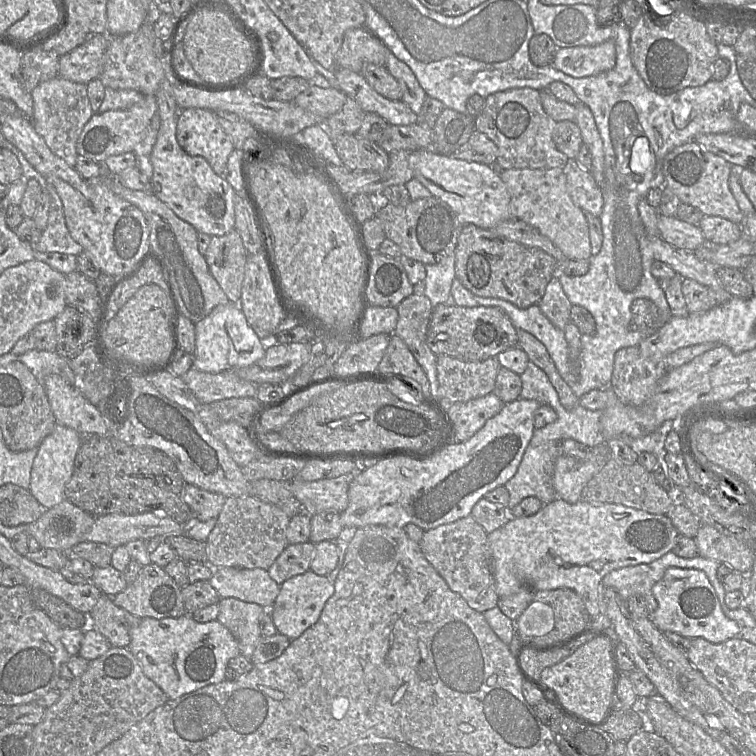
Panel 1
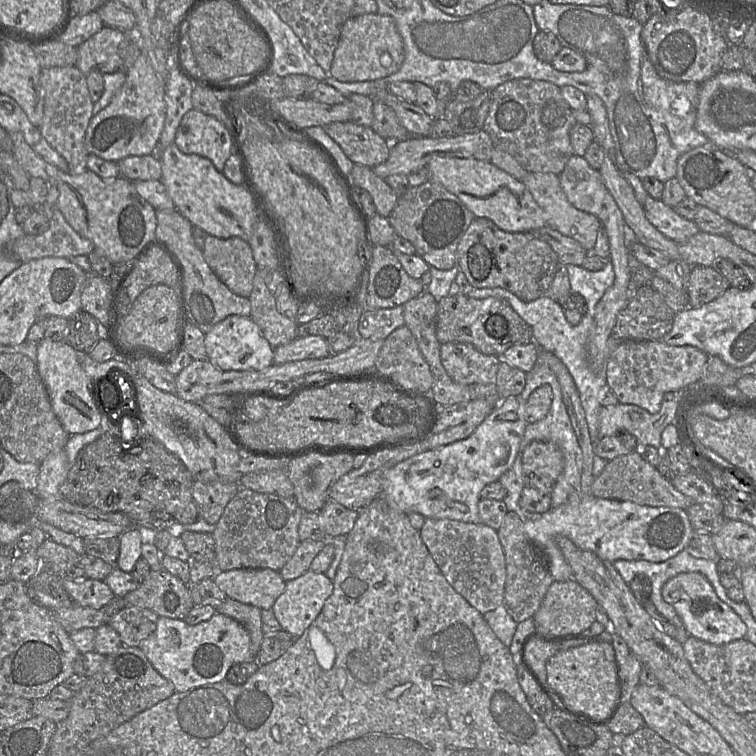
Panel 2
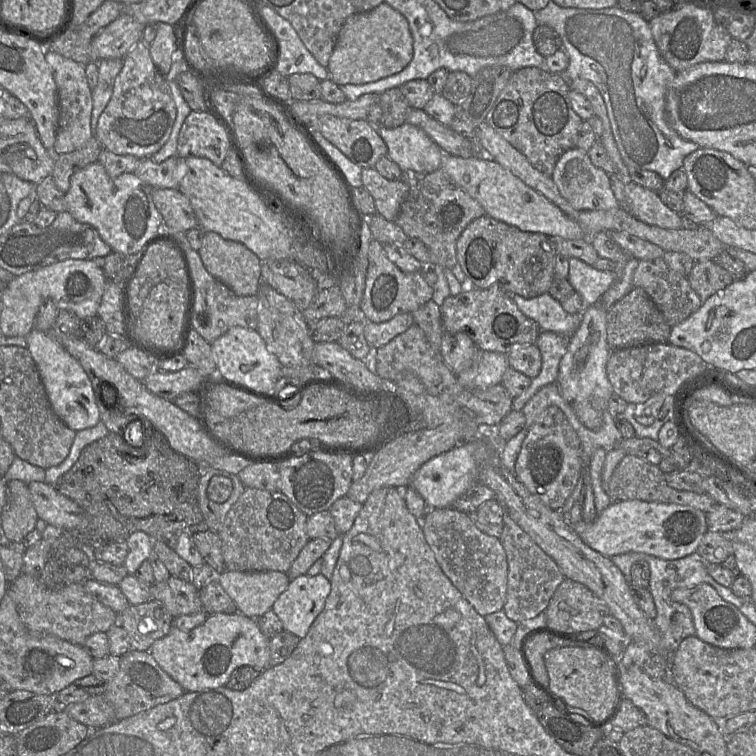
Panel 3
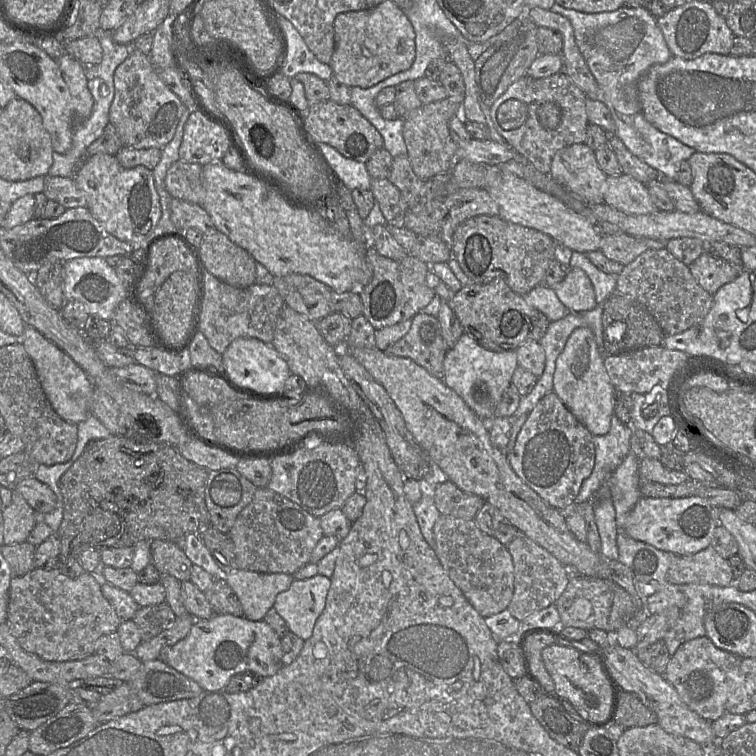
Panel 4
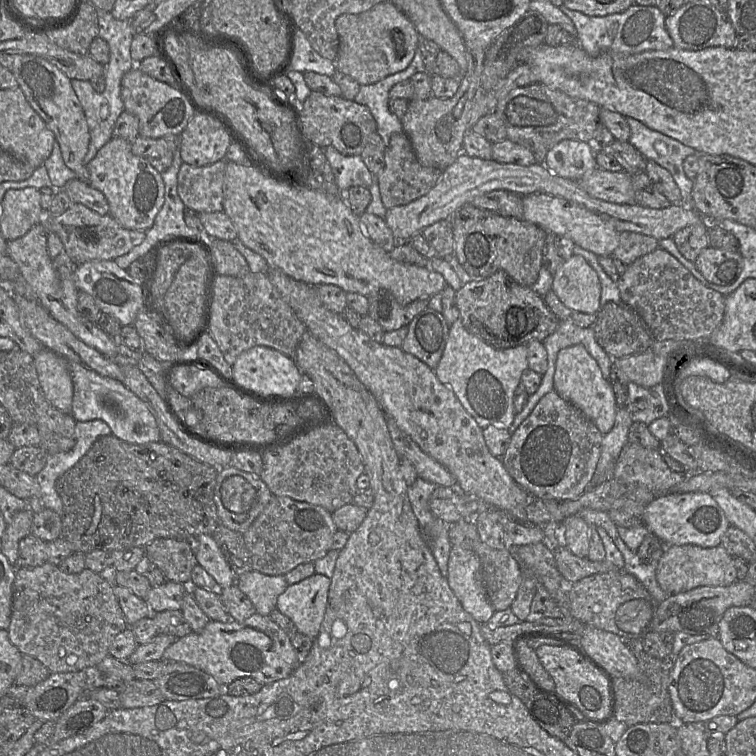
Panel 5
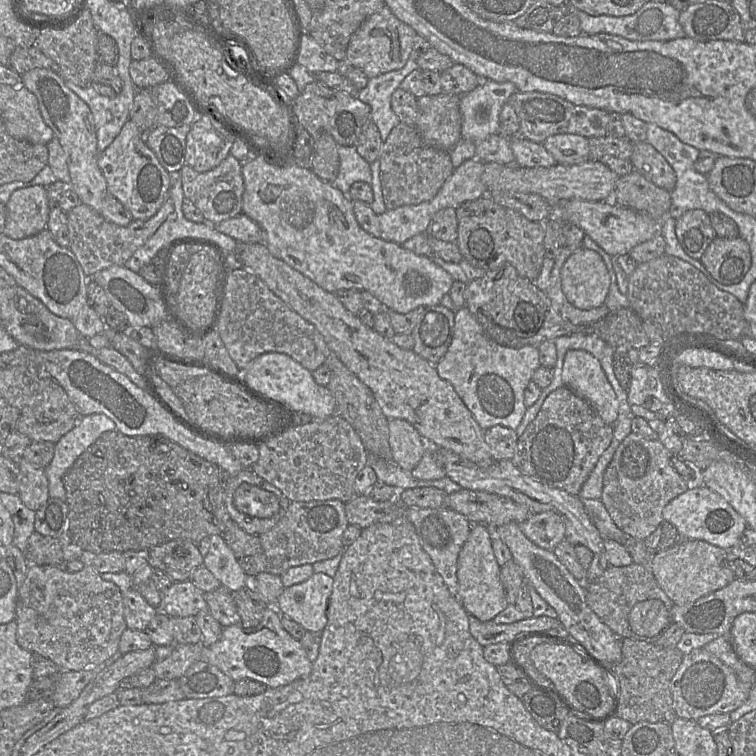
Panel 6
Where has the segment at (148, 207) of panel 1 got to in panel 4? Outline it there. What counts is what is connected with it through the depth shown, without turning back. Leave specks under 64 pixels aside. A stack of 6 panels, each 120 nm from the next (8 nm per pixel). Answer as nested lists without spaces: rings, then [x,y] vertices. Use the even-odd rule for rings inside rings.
[[[200,263],[202,296],[198,317],[198,331],[207,339],[209,345],[218,353],[223,354],[230,343],[239,337],[256,338],[264,343],[272,344],[274,331],[280,312],[285,305],[283,298],[274,285],[254,283],[246,288],[237,288],[216,278]]]

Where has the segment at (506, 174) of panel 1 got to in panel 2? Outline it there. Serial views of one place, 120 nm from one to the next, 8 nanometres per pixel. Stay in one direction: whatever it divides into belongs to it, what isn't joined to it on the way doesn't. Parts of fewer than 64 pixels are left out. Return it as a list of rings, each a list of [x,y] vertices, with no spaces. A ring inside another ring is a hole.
[[[528,172],[521,181],[533,196],[536,203],[543,210],[547,226],[557,230],[564,236],[576,240],[586,252],[592,253],[596,244],[601,221],[593,214],[578,210],[567,200],[559,180],[559,175],[553,173]]]

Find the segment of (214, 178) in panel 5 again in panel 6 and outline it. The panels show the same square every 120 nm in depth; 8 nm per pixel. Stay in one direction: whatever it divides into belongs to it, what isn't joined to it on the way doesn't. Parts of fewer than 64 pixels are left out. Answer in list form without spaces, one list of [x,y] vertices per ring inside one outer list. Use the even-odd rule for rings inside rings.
[[[229,154],[220,165],[204,173],[186,164],[180,170],[184,196],[200,210],[207,222],[218,224],[242,213],[244,181],[241,168],[242,162]]]

